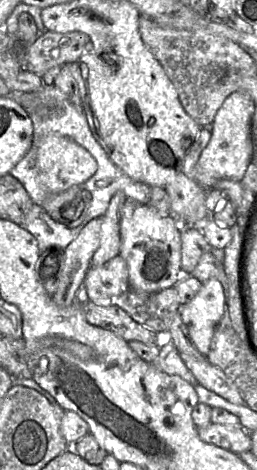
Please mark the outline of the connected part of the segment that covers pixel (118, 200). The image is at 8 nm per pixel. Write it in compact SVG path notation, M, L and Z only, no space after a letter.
M117 191L111 198L103 215L101 239L91 259L91 267L101 266L120 253L122 210L126 196Z

